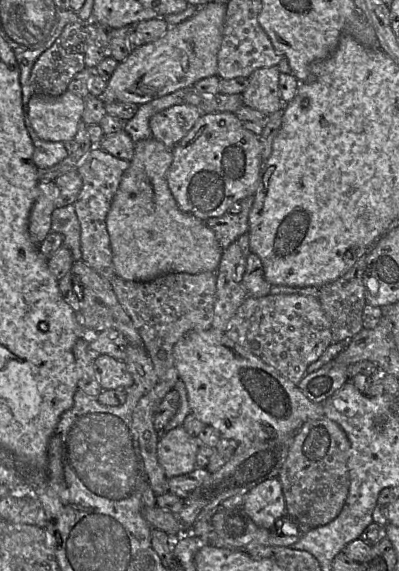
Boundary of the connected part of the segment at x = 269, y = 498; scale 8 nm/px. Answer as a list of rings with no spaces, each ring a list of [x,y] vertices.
[[[271,478],[258,484],[245,494],[241,508],[258,527],[272,527],[286,515],[281,482]]]

